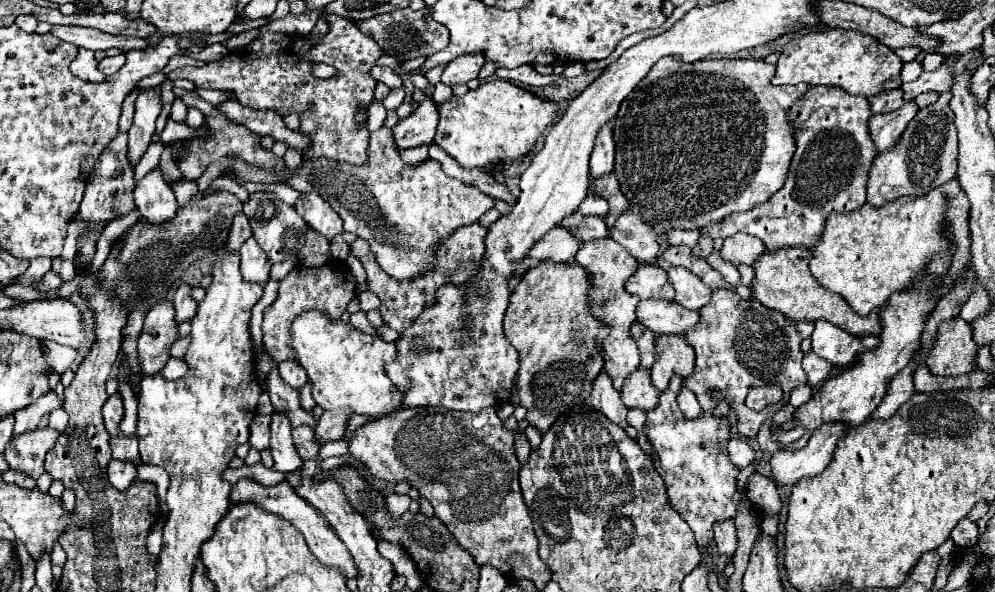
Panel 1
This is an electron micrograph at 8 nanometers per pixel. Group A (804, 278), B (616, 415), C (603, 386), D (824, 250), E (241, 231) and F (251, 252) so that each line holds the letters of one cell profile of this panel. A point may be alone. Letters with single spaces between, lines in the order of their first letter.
A
B C
D
E
F

